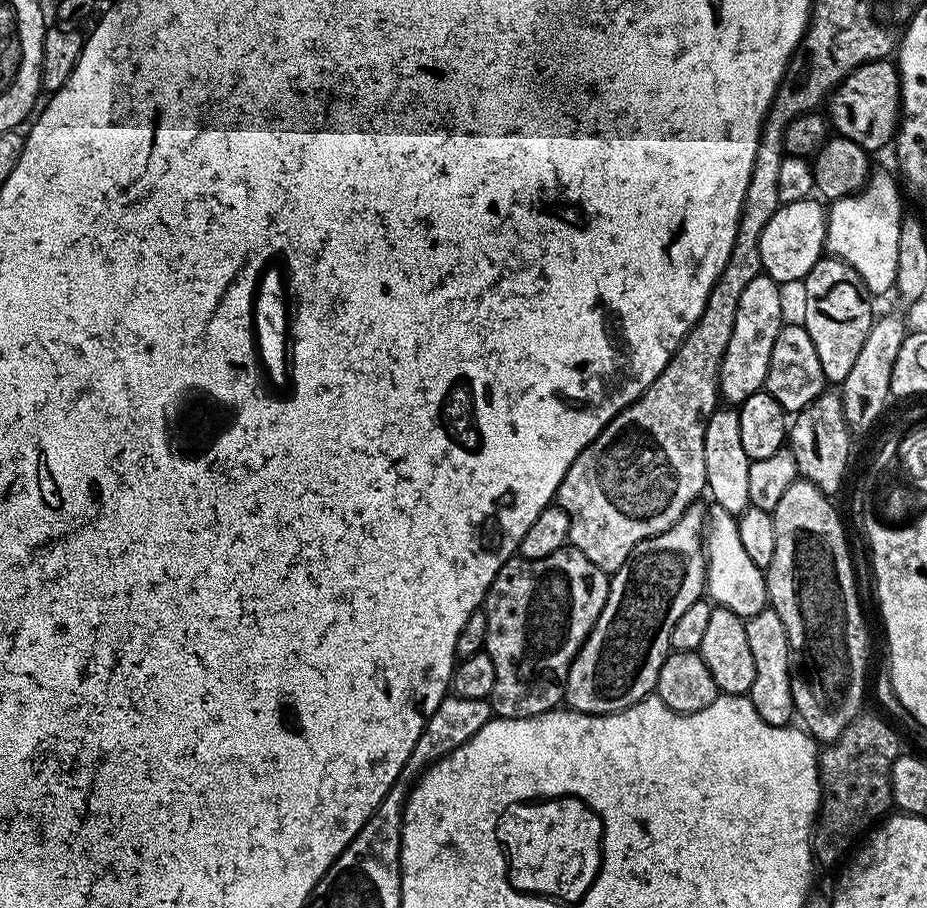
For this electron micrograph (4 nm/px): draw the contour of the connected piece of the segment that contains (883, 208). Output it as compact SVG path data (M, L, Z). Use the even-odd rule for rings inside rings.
M873 171L868 177L868 183L859 192L841 200L831 201L826 212L828 217L827 251L837 260L849 264L862 278L865 289L872 294L891 293L896 282L902 188L897 177L893 173L892 176L888 172Z

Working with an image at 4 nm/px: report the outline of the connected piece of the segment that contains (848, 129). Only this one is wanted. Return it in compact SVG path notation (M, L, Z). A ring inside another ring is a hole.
M891 59L872 60L858 66L841 84L836 85L826 101L826 115L839 135L858 142L868 153L893 143L900 122L900 76Z

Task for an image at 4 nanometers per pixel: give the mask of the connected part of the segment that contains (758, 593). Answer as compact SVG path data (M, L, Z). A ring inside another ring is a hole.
M715 506L709 507L706 512L706 559L706 592L713 605L734 610L734 614L745 618L757 616L769 607L765 569L750 562L746 546L742 546L742 538L738 534L737 517Z

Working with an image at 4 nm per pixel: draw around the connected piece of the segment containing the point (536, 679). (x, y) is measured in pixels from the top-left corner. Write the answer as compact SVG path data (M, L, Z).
M565 546L550 558L507 560L498 570L494 582L484 595L482 611L486 616L484 651L495 668L494 690L489 696L492 713L501 720L521 720L553 711L564 699L565 682L569 668L584 640L592 633L592 627L606 606L609 573L603 572L582 550Z

